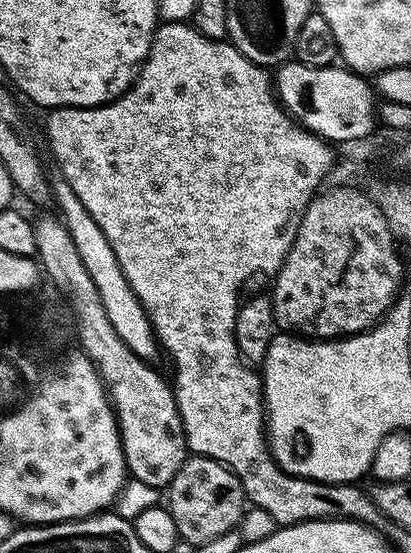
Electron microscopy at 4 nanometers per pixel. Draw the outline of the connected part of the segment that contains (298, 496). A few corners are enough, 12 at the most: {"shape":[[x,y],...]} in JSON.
{"shape":[[162,22],[55,108],[57,171],[174,359],[193,455],[278,526],[384,517],[279,468],[238,291],[336,152]]}

